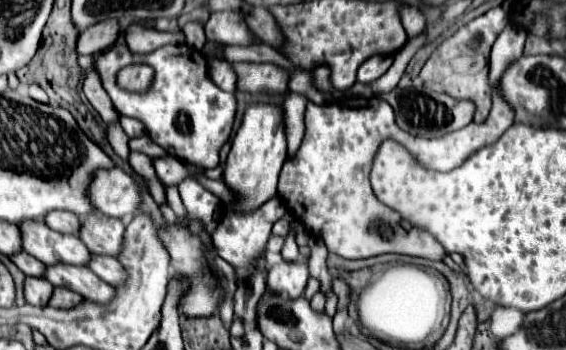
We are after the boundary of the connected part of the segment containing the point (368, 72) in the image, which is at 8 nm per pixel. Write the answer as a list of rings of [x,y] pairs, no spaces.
[[[373,55],[369,57],[363,65],[359,65],[359,71],[357,71],[357,81],[359,83],[371,83],[375,79],[379,79],[393,63],[393,57],[391,55]]]

